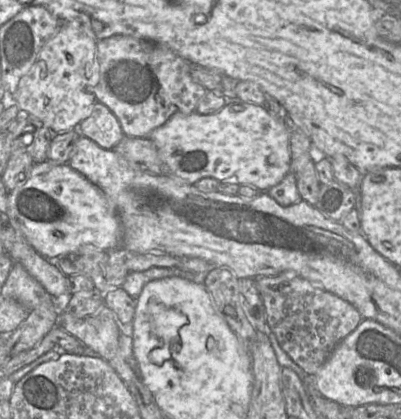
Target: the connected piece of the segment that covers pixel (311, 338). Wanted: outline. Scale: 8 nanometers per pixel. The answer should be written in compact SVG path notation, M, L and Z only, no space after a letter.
M294 272L256 277L255 282L266 311L266 323L278 344L310 376L317 372L335 346L363 320L352 304Z

